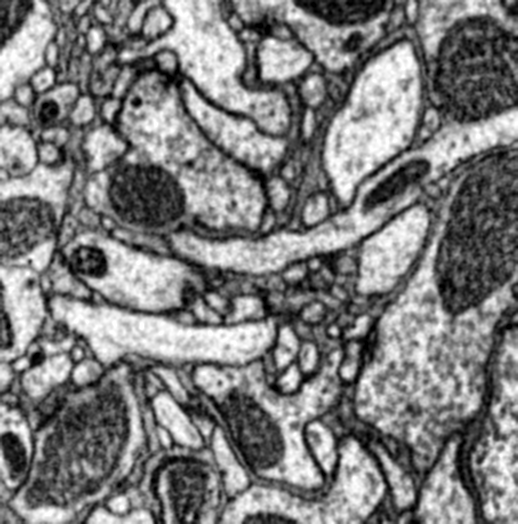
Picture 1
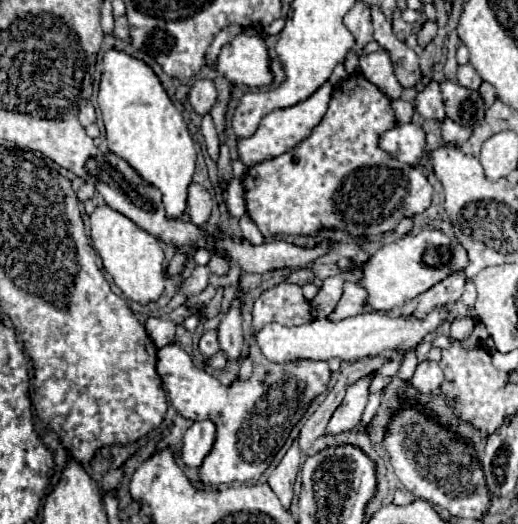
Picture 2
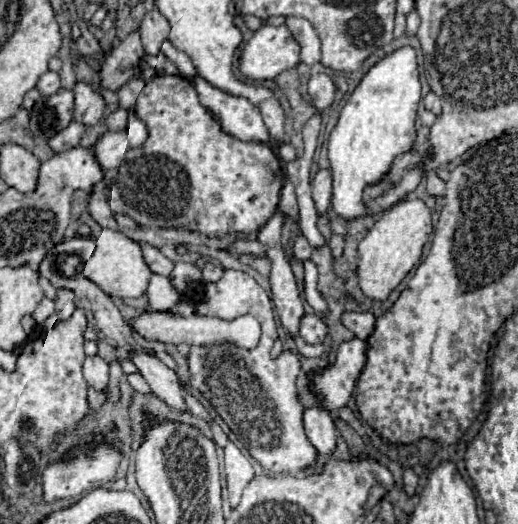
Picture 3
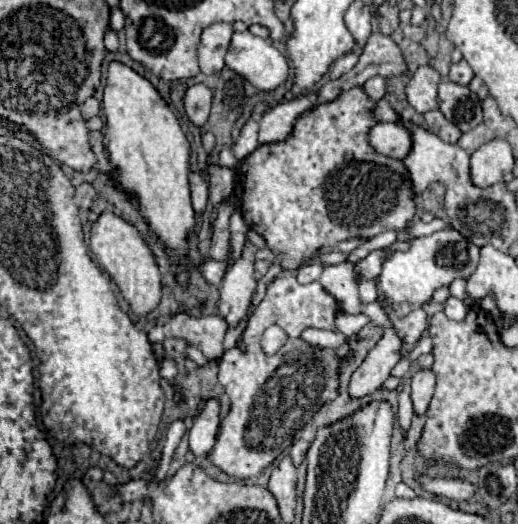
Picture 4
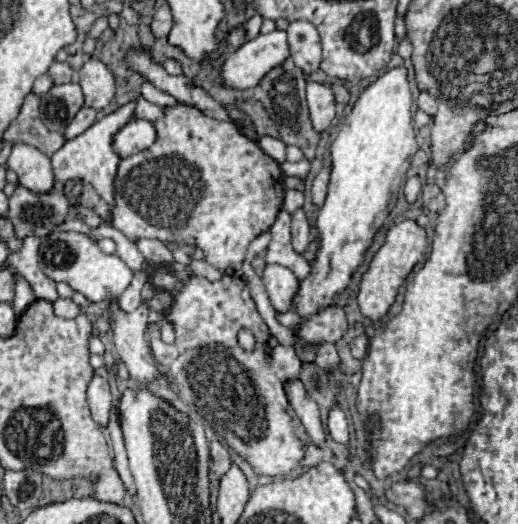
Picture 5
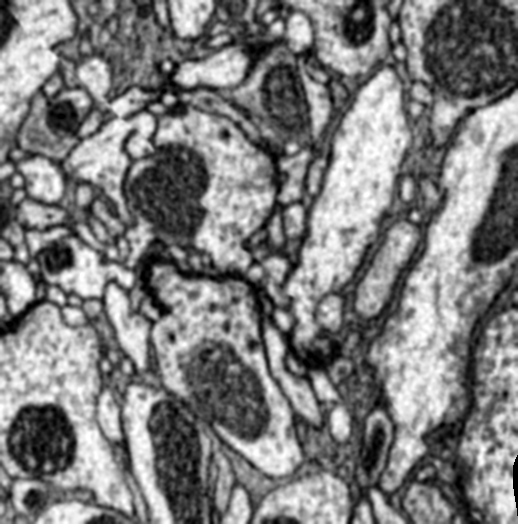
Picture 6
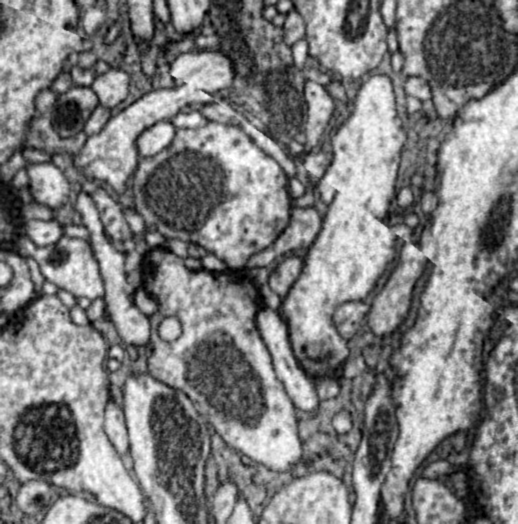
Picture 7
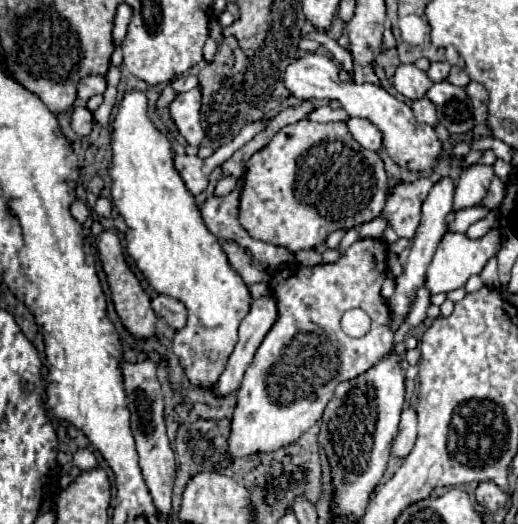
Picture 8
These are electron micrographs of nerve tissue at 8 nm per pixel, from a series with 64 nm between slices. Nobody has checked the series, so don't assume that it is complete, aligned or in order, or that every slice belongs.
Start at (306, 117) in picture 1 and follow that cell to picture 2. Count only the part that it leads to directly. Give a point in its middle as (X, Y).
(210, 139)

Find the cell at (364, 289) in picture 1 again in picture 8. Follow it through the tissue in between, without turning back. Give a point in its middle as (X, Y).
(131, 303)

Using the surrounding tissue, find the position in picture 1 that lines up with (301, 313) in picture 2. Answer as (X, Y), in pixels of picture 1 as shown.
(216, 313)

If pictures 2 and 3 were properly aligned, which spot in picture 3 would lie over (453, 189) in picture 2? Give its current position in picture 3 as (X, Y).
(60, 198)

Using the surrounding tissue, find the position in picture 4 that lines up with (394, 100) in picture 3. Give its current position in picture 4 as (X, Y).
(127, 109)

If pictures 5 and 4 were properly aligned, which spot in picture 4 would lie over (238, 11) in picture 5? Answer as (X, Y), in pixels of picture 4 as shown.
(279, 11)

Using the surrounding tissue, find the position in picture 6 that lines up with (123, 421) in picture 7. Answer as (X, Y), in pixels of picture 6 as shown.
(120, 422)

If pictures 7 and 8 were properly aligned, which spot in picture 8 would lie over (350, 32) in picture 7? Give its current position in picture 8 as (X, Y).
(159, 37)

